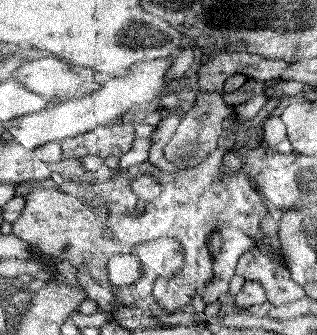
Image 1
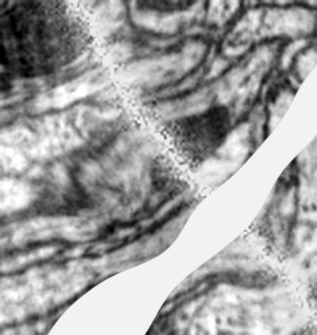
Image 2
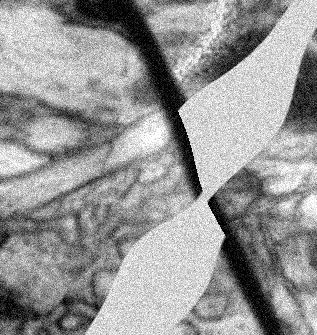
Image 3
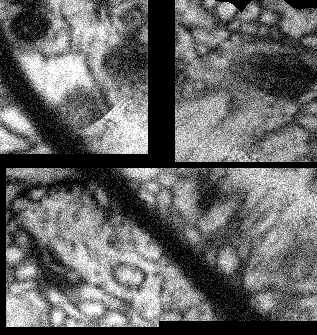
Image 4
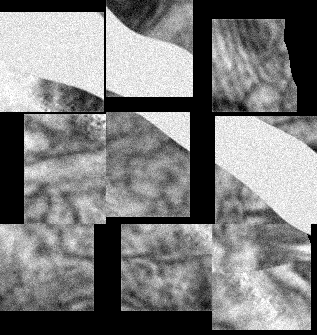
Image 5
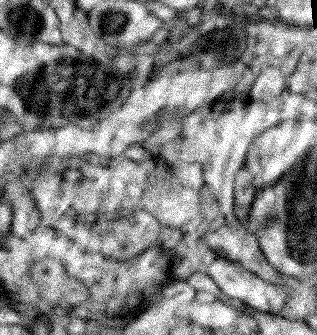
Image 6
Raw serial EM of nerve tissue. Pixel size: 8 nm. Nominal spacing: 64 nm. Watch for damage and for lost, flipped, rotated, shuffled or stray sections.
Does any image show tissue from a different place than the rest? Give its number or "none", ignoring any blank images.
2

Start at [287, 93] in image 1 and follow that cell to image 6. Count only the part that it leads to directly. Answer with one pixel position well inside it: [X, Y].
[269, 86]

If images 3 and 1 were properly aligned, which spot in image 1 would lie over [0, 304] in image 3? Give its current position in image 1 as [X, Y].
[42, 271]

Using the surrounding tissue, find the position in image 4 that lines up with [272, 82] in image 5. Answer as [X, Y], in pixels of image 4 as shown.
[301, 119]

